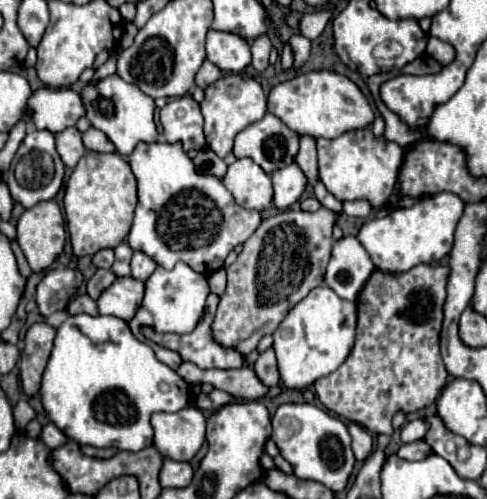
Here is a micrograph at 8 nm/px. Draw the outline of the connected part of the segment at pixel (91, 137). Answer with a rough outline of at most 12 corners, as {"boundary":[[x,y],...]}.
{"boundary":[[88,128],[84,146],[92,152],[116,152],[108,136]]}

